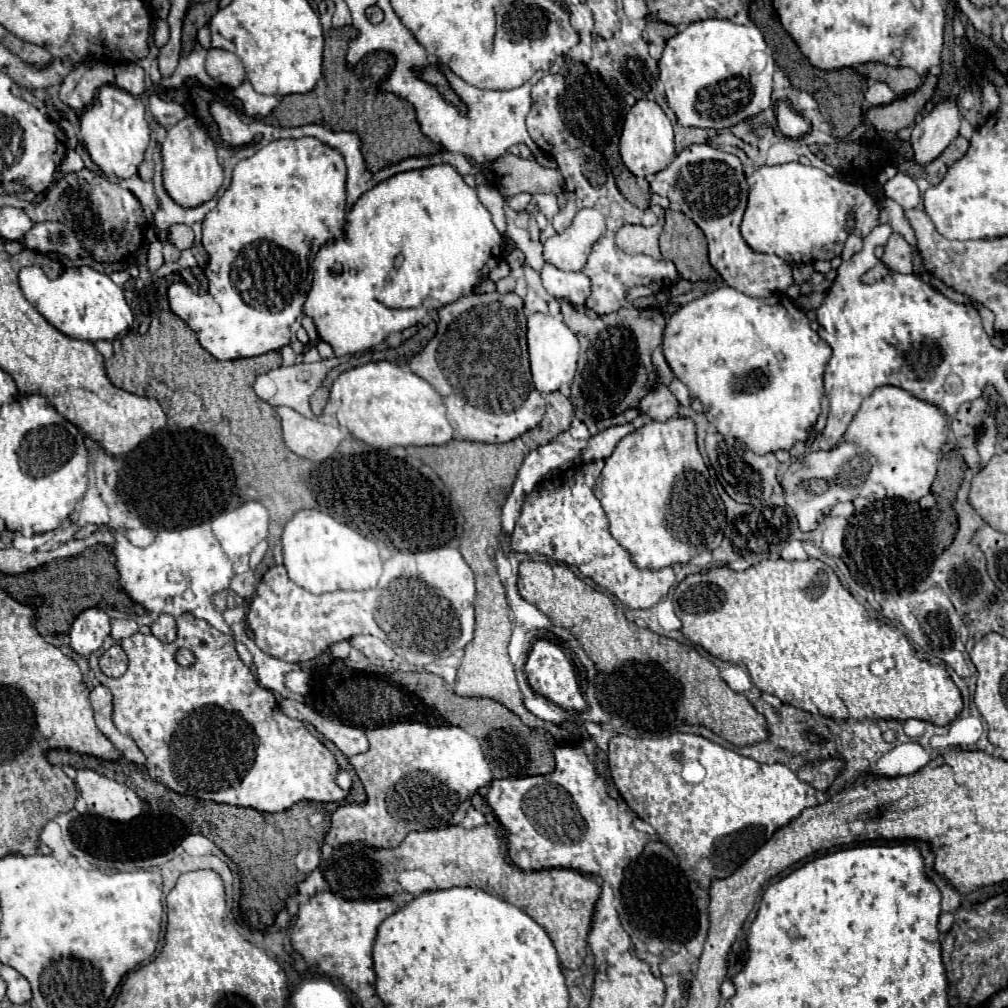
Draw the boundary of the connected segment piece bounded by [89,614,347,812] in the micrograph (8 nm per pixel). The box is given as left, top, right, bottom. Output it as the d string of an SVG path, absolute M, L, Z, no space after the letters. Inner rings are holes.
M183 614L177 618L177 640L171 644L137 632L119 642L107 636L101 652L115 644L119 644L129 658L129 668L121 678L109 678L99 670L99 652L89 656L89 664L97 680L113 692L113 722L123 734L131 736L147 756L147 770L153 780L177 794L251 806L261 812L283 812L301 800L341 802L347 796L347 792L335 784L335 776L341 770L335 756L303 726L303 722L281 712L273 692L257 684L249 666L237 656L235 640L227 634L221 634L205 620ZM179 648L193 648L195 662L191 666L185 668L177 664L175 652Z

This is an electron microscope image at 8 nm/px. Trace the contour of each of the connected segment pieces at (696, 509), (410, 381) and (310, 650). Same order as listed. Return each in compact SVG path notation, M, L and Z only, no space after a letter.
M673 416L665 422L649 422L621 438L613 454L605 460L605 468L597 478L593 492L609 518L613 538L629 550L633 562L641 568L657 570L673 564L687 564L691 554L697 556L705 550L715 550L721 544L725 506L719 494L711 494L709 470L697 450L695 422L691 418Z
M369 362L351 368L333 382L331 402L337 404L337 420L357 440L387 450L393 446L429 446L447 444L453 428L445 418L441 396L429 382L413 374L407 365Z
M441 546L425 552L397 552L387 560L379 586L367 592L325 592L311 594L289 580L285 566L273 566L265 572L251 600L247 622L253 630L255 644L269 656L285 662L305 662L317 658L335 642L349 640L355 634L373 634L389 642L393 650L413 666L425 666L437 658L451 656L473 640L473 602L475 578L461 552L451 546Z

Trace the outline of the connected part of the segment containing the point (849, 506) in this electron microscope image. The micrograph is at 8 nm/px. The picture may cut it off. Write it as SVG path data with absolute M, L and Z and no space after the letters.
M851 502L835 504L827 516L845 516L845 518L851 517L855 513L855 508Z

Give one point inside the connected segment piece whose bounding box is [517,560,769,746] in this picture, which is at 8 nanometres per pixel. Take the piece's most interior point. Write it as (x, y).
(642, 676)

